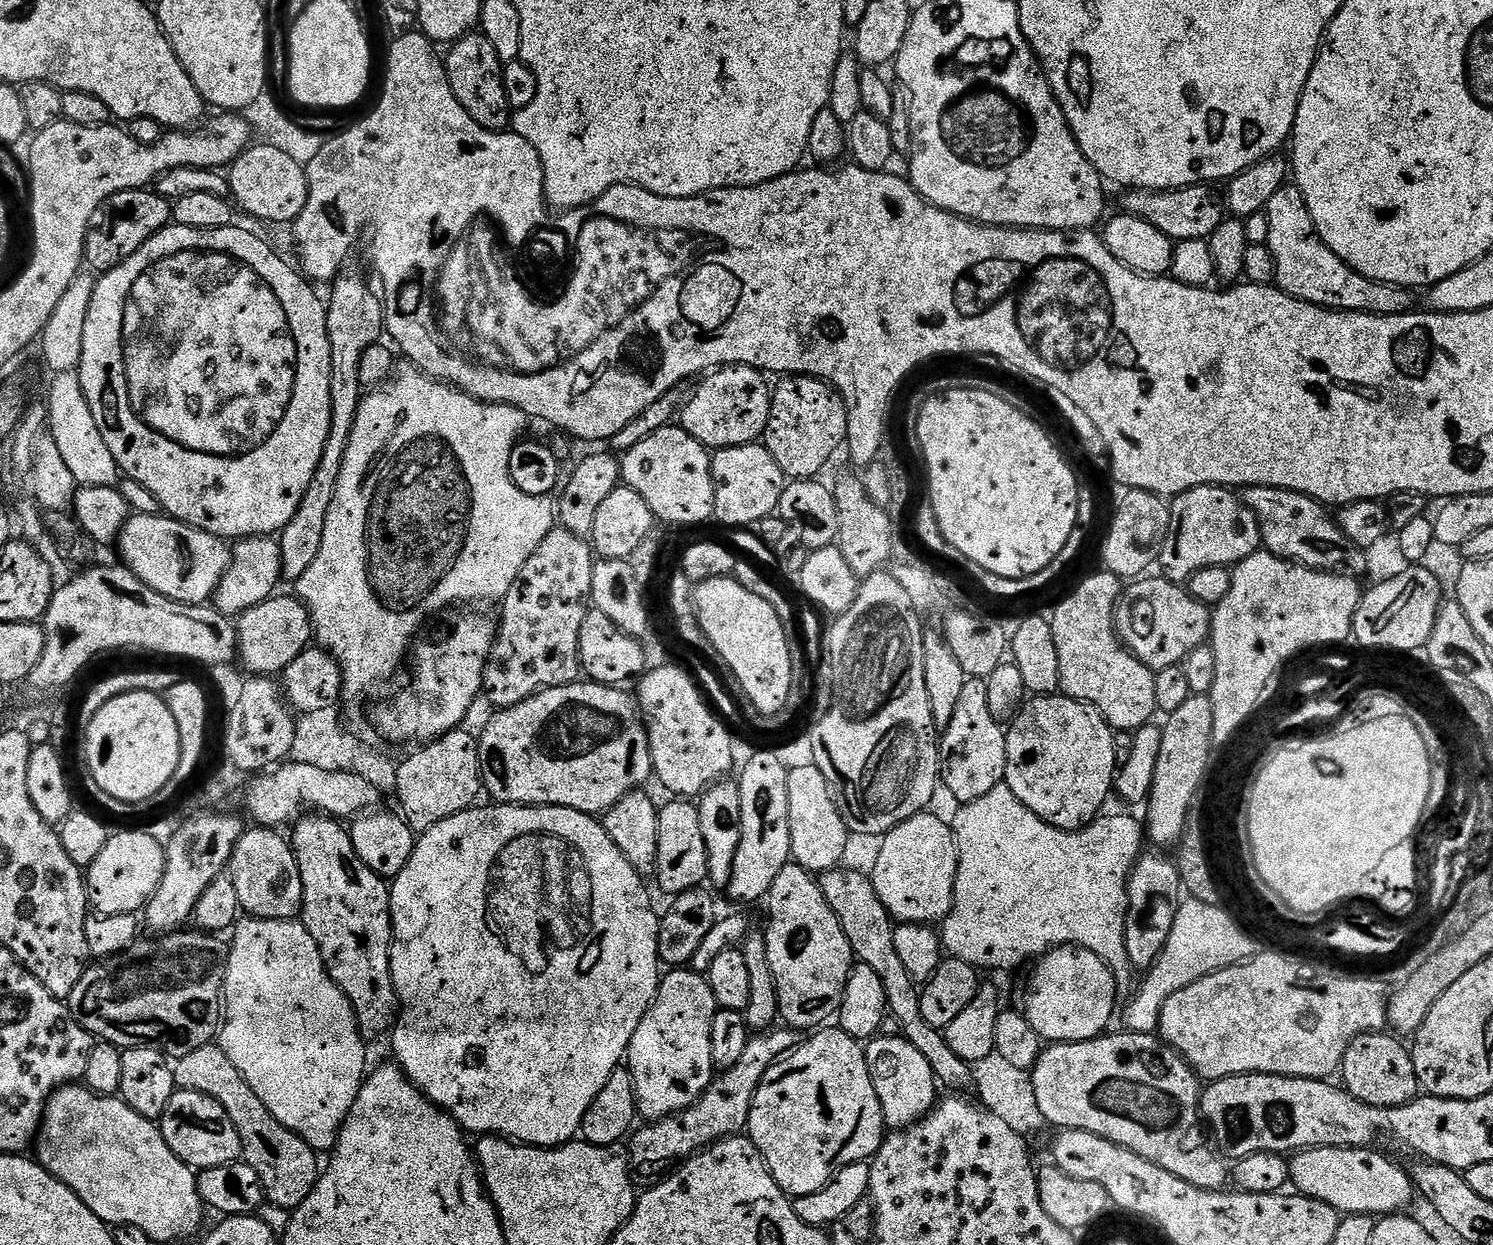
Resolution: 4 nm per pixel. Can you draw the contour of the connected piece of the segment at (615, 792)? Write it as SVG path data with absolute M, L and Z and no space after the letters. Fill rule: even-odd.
M577 682L563 684L557 688L545 688L523 700L521 704L515 704L509 708L501 708L495 713L496 717L484 728L484 733L479 733L480 745L480 779L482 787L490 794L493 801L502 804L519 804L521 806L555 806L557 808L569 808L586 813L587 816L599 817L608 812L626 794L635 792L645 787L644 783L653 779L652 759L650 758L650 742L648 732L642 723L642 717L638 711L638 705L631 695L624 693L620 686L606 684L593 684L591 682Z

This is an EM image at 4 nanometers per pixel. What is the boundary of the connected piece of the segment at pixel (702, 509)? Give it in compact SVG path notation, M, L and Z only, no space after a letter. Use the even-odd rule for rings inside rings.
M679 426L655 430L619 457L621 481L630 490L646 498L653 517L668 524L704 524L713 519L714 482L712 456L709 449L698 443Z

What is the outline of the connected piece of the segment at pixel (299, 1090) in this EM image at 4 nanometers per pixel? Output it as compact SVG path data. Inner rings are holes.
M244 918L235 925L231 936L224 966L218 1047L234 1062L234 1070L250 1082L250 1090L262 1098L262 1106L266 1106L286 1130L302 1137L313 1152L331 1153L370 1068L368 1052L364 1049L366 1040L360 1035L348 995L330 978L314 938L310 938L299 919Z

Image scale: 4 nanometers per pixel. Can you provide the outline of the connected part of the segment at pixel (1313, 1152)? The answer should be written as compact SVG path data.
M1372 1148L1303 1149L1291 1157L1288 1165L1291 1187L1299 1195L1326 1202L1349 1216L1383 1218L1403 1213L1414 1200L1411 1175L1376 1151Z

